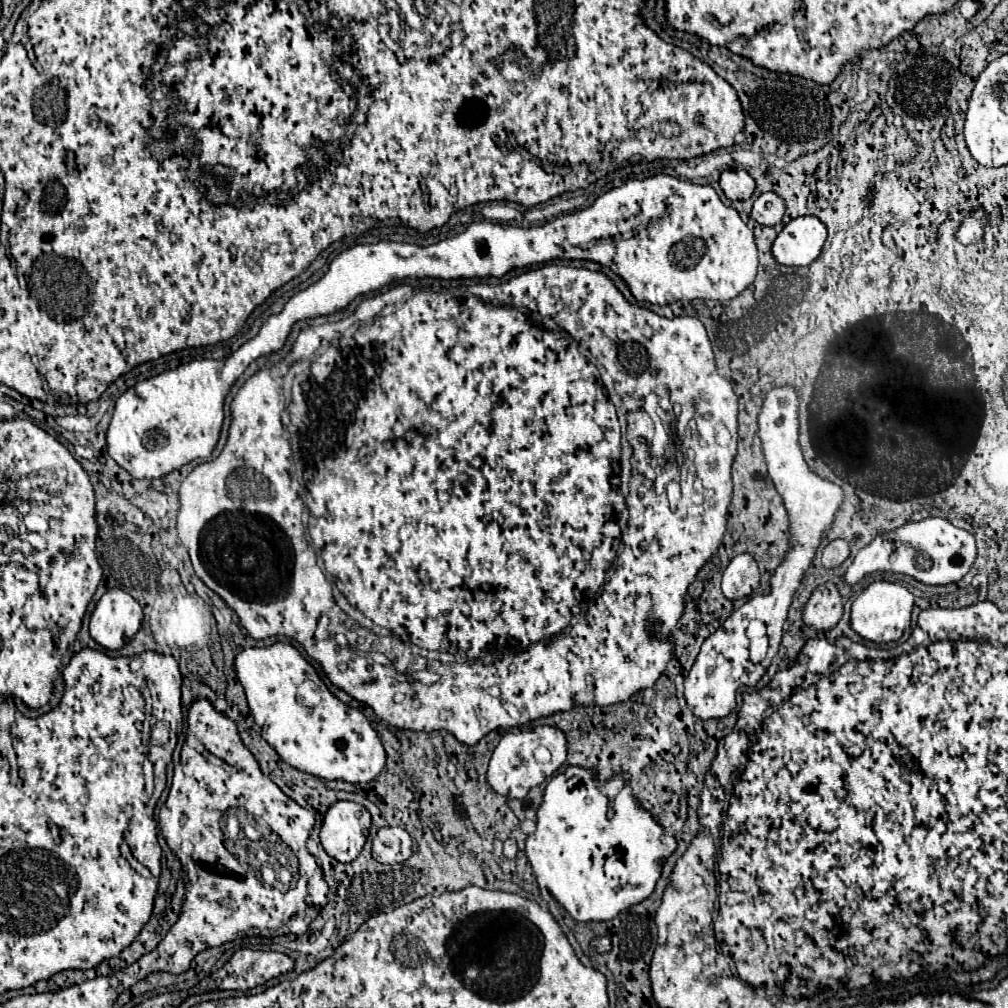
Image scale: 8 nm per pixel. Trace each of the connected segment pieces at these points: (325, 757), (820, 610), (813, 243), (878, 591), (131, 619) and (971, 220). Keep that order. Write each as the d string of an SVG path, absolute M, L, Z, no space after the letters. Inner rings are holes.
M277 642L277 644L265 646L265 648L245 648L243 652L237 654L235 666L237 666L237 678L243 684L245 694L247 694L249 710L261 728L261 736L277 750L277 754L287 764L291 764L293 768L297 768L301 772L323 778L323 780L343 780L349 784L367 784L381 774L381 770L385 768L387 754L383 750L383 744L381 744L377 732L371 728L367 718L357 708L345 706L341 700L337 700L327 690L327 686L317 676L315 668L291 644ZM303 680L313 680L321 688L323 700L319 706L307 708L307 706L297 704L295 692Z
M833 582L817 586L803 606L803 624L815 630L831 630L843 616L841 596Z
M815 216L793 218L773 242L773 258L783 266L809 266L821 254L827 228Z
M883 580L873 582L863 590L863 594L851 606L851 628L863 640L887 644L901 638L903 630L911 622L911 610L913 610L913 594L907 588L903 588L901 584L883 582Z
M121 588L107 590L89 618L89 632L107 650L123 648L141 628L143 610L137 600Z
M975 210L975 212L961 224L961 228L957 230L957 238L959 238L963 244L979 242L981 236L983 236L985 224L987 224L987 216L985 216L981 210Z

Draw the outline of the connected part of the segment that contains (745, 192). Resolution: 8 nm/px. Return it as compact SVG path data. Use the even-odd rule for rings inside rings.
M723 170L719 184L729 200L749 200L755 190L755 180L745 170Z

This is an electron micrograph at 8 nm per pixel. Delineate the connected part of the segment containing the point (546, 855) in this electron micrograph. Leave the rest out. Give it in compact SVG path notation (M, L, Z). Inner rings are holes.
M571 766L553 776L545 788L543 804L537 810L537 830L527 836L525 846L539 888L549 890L577 922L611 920L621 910L649 898L661 876L659 862L669 858L677 848L677 840L667 836L645 808L637 806L629 786L625 786L613 800L603 796L597 786L601 786L601 782L597 782L587 768Z

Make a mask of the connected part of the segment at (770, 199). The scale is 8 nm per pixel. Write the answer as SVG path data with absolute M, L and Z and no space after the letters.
M765 192L753 202L751 216L761 226L777 226L785 214L785 202L775 192Z

